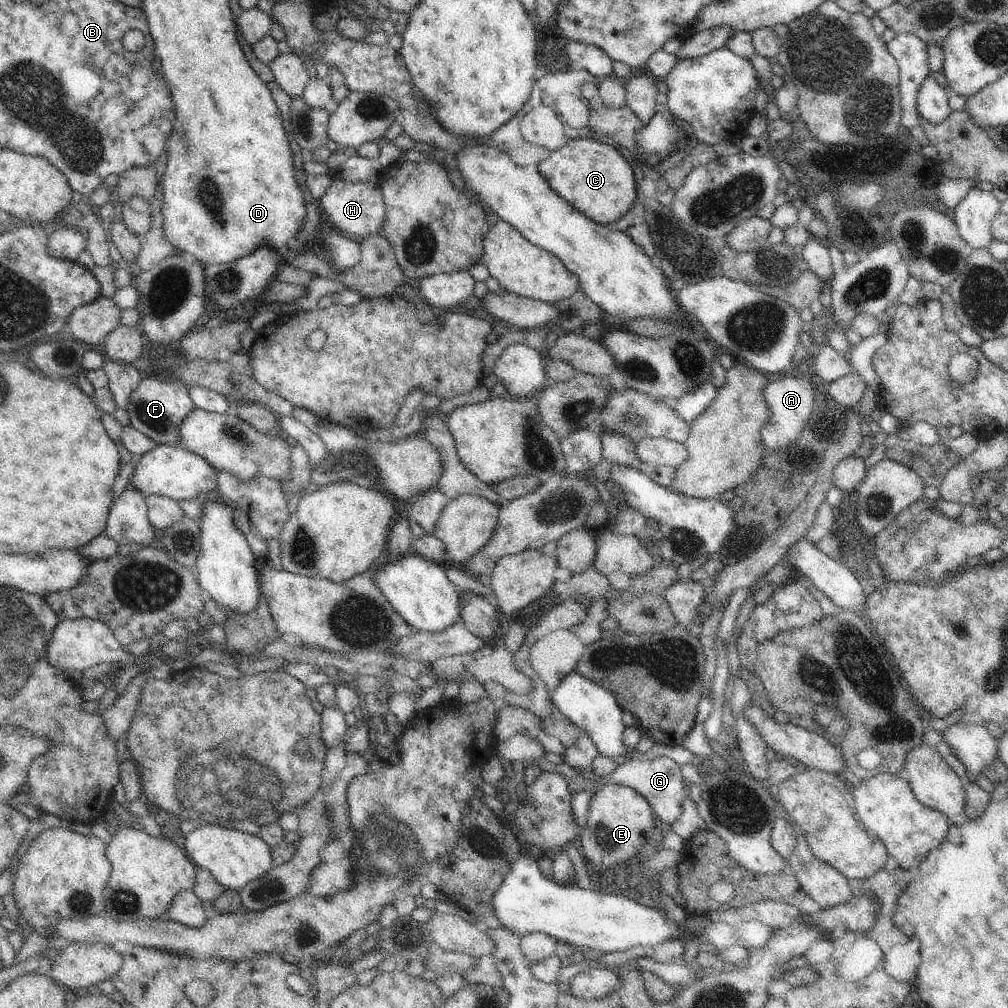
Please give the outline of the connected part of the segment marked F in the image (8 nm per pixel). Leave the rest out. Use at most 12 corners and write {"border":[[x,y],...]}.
{"border":[[144,377],[125,410],[157,445],[180,445],[189,387]]}

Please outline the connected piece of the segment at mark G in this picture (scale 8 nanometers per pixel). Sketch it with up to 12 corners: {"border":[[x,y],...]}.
{"border":[[632,758],[600,778],[642,794],[659,824],[682,816],[680,765]]}

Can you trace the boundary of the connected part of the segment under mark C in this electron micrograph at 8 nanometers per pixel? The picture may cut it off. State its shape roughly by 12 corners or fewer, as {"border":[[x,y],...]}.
{"border":[[574,139],[538,165],[550,188],[608,226],[636,200],[628,161]]}

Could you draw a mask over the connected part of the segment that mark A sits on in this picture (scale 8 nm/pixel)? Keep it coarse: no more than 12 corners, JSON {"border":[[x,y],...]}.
{"border":[[807,372],[771,378],[766,453],[792,444],[814,410]]}

